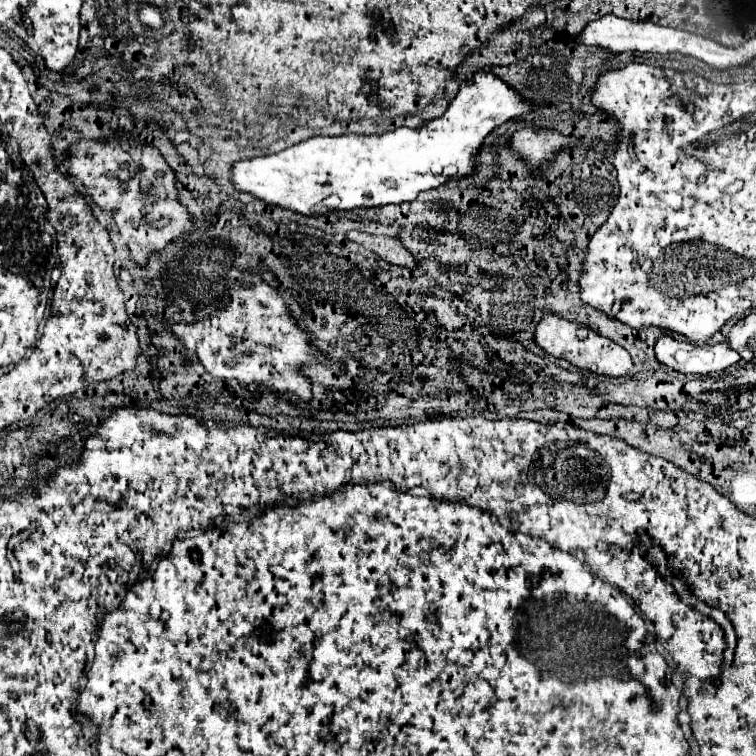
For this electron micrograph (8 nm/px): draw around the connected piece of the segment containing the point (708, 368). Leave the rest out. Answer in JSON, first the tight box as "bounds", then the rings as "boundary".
{"bounds":[654,335,740,375],"boundary":[[[662,335],[656,341],[654,353],[658,363],[680,373],[696,373],[696,375],[724,371],[740,361],[736,357],[736,351],[728,349],[726,343],[696,345],[690,341],[676,341],[668,335]]]}

